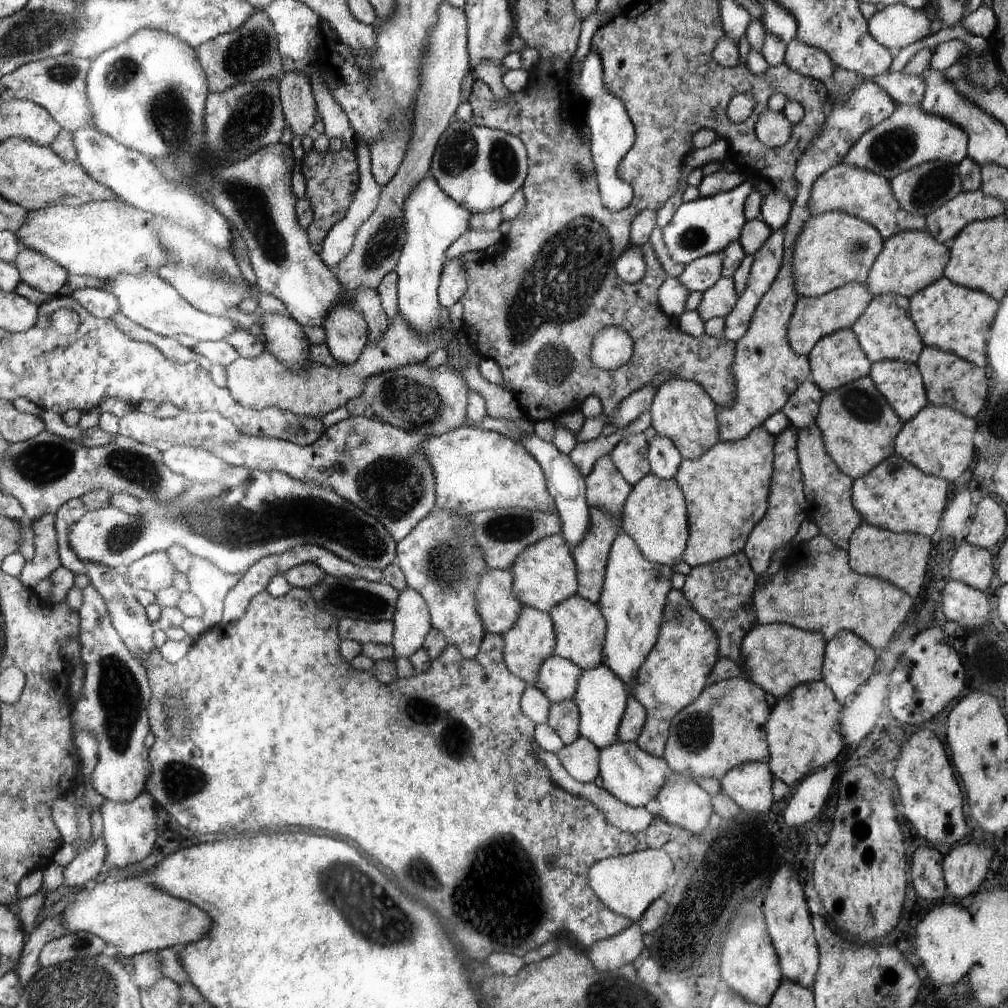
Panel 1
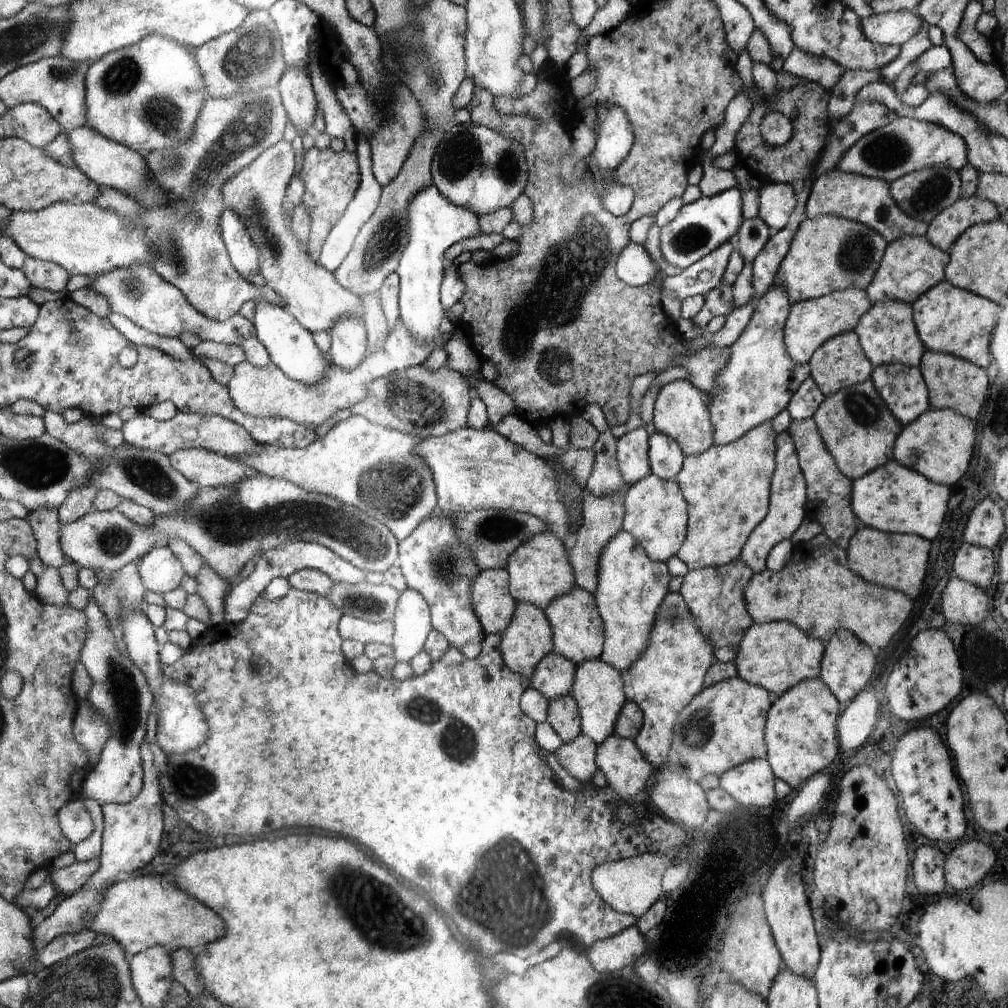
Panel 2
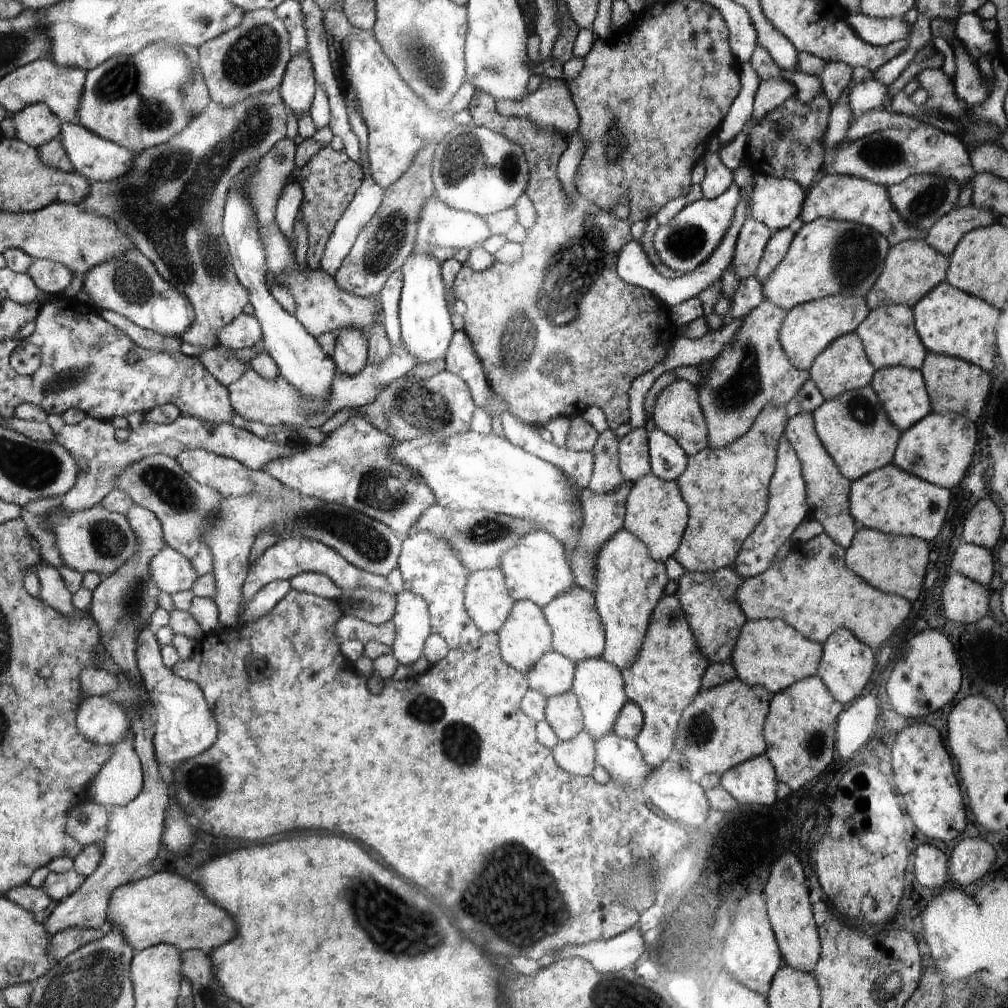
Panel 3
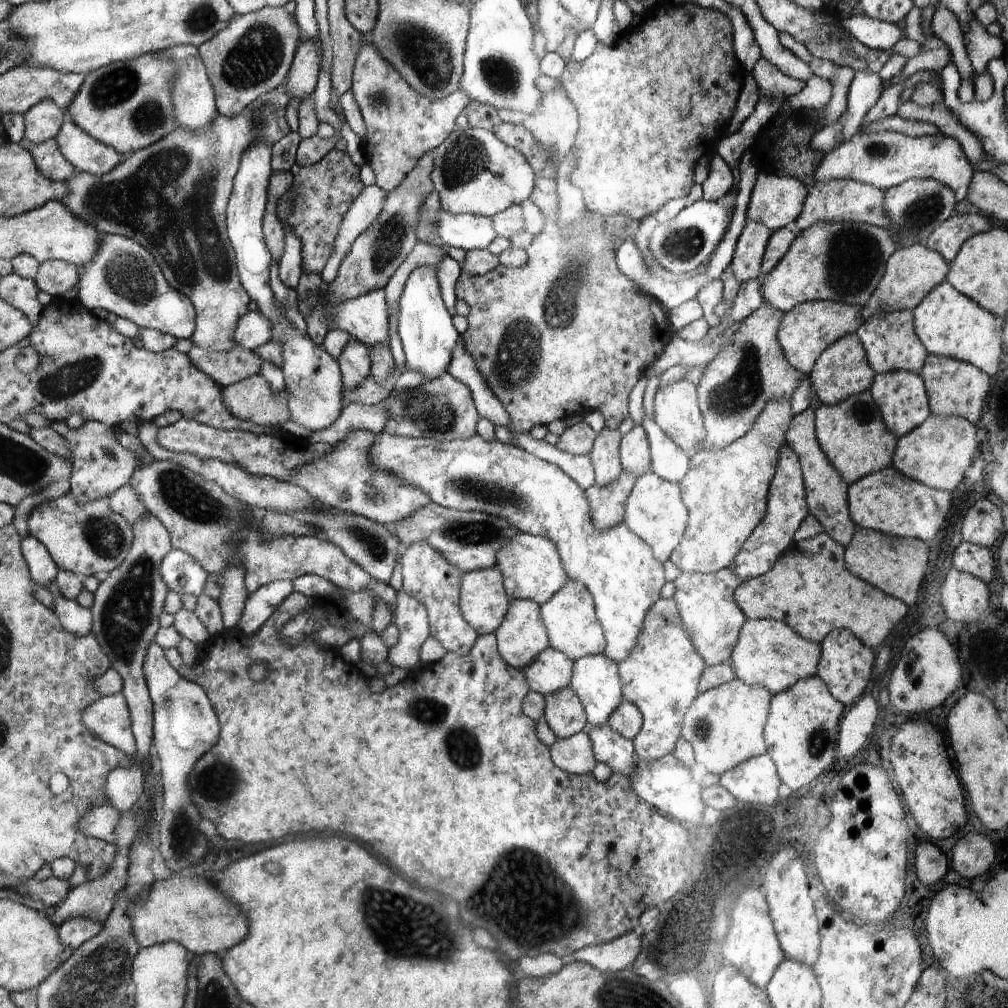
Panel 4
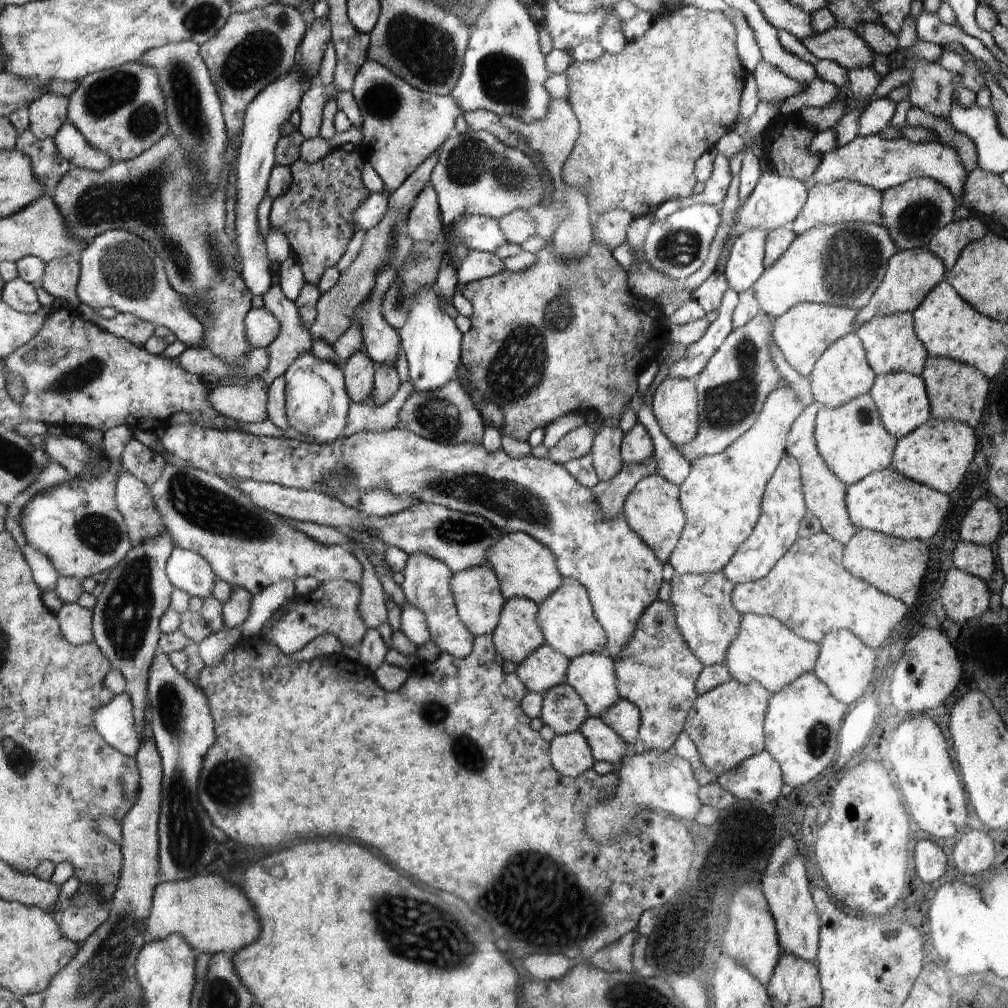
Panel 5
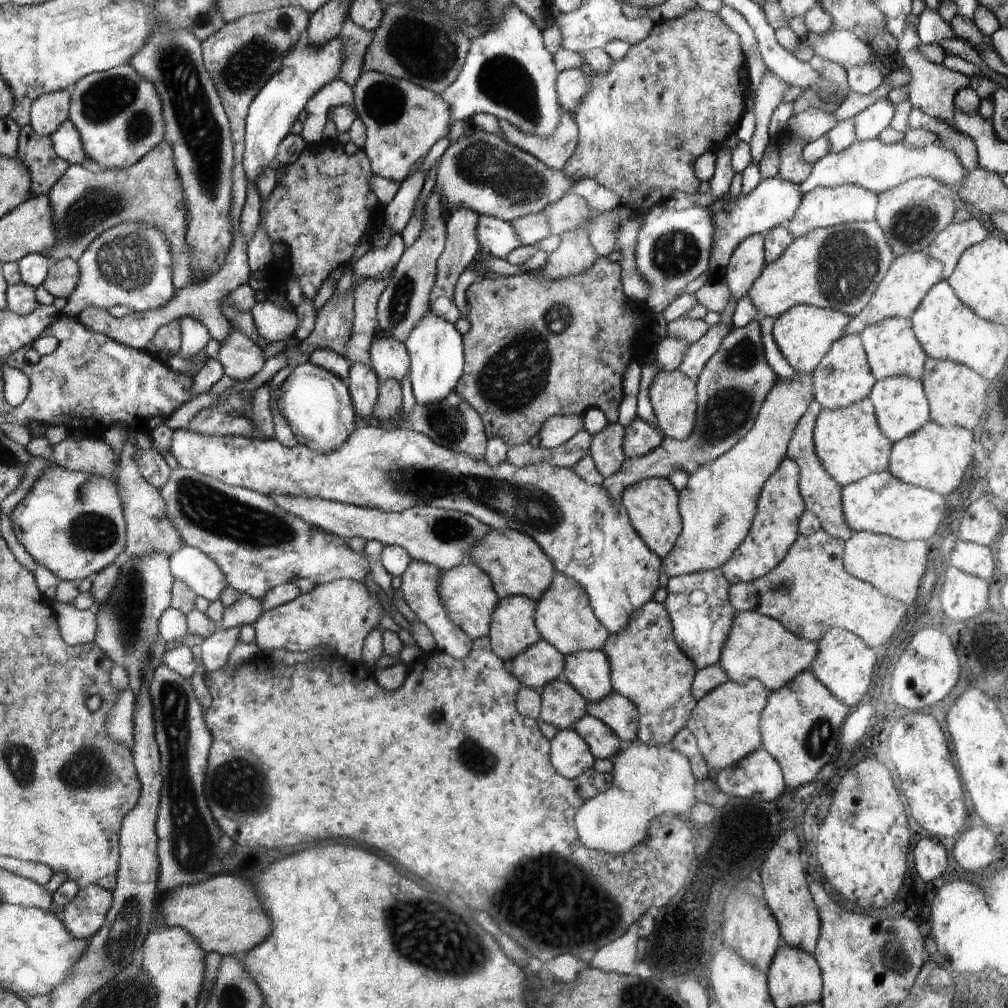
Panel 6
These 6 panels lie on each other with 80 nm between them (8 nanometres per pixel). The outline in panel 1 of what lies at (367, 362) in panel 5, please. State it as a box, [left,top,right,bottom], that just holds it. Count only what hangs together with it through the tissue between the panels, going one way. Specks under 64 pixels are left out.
[323,302,370,366]

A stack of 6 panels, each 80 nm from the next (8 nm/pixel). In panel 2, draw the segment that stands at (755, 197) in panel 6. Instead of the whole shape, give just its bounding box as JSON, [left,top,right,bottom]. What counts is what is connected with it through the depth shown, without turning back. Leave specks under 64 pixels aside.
[758,184,796,230]

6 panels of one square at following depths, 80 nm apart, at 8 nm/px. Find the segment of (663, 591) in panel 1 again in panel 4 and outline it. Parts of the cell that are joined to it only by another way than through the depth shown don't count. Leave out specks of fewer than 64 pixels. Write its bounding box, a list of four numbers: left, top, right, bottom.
[369,433,666,664]

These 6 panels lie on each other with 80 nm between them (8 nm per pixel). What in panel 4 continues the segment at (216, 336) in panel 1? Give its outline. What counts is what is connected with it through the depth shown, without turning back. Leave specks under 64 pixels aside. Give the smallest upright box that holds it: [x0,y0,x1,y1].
[74,233,273,351]

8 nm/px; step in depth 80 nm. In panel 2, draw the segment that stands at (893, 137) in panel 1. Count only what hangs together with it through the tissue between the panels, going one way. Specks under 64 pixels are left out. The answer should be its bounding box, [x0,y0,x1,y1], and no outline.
[836,117,967,184]

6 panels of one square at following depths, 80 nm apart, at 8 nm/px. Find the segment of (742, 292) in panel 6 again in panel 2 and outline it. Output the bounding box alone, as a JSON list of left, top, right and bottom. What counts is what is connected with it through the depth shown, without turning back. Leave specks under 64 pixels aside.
[735,217,772,263]

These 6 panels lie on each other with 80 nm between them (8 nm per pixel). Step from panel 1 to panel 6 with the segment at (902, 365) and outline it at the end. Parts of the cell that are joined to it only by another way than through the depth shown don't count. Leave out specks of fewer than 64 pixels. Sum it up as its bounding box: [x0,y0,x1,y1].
[869,376,930,443]

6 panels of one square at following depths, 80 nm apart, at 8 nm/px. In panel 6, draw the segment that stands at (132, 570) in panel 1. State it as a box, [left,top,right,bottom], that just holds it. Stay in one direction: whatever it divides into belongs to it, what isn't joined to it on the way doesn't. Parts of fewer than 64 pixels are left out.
[169,547,230,602]

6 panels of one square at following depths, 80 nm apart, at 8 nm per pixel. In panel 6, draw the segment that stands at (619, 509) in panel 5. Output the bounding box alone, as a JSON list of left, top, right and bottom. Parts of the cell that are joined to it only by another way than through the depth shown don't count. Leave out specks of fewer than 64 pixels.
[601,317,778,499]

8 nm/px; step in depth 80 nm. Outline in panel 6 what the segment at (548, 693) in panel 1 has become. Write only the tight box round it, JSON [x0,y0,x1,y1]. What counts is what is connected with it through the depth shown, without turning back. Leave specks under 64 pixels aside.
[511,638,565,691]

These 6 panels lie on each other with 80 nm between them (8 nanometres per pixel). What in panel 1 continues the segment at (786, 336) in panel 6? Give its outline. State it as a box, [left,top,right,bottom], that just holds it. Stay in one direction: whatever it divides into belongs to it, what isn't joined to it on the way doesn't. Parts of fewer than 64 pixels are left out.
[787,283,872,356]

